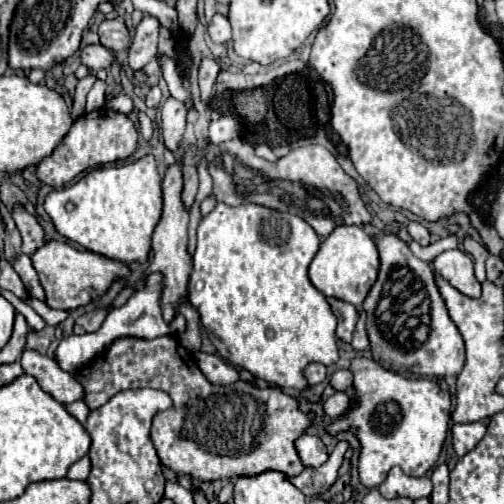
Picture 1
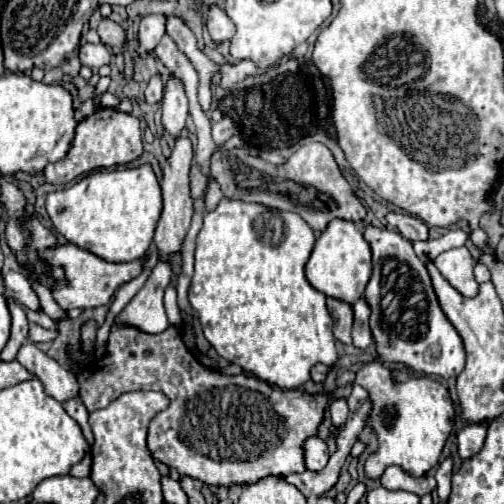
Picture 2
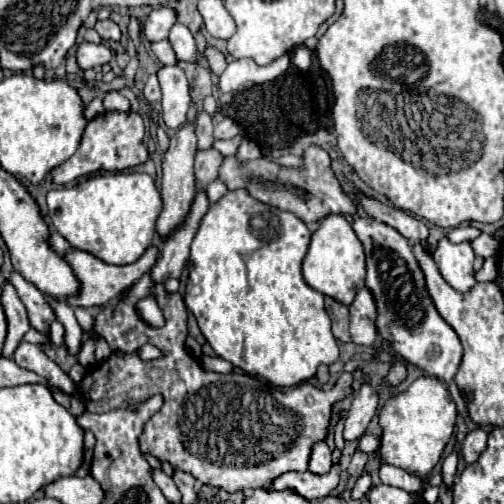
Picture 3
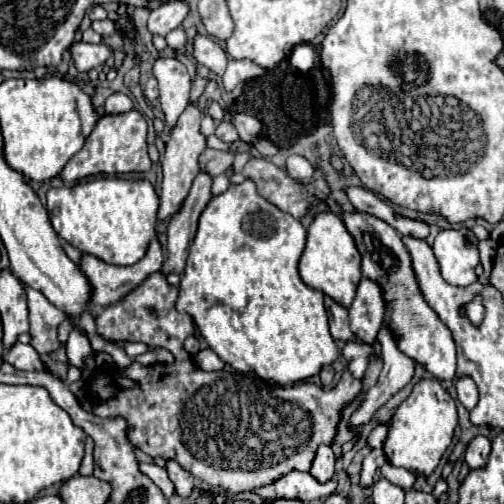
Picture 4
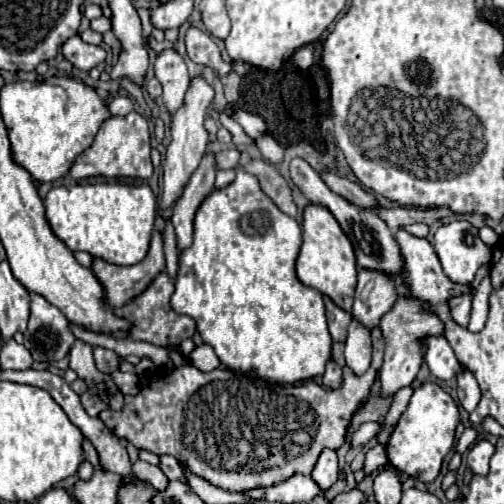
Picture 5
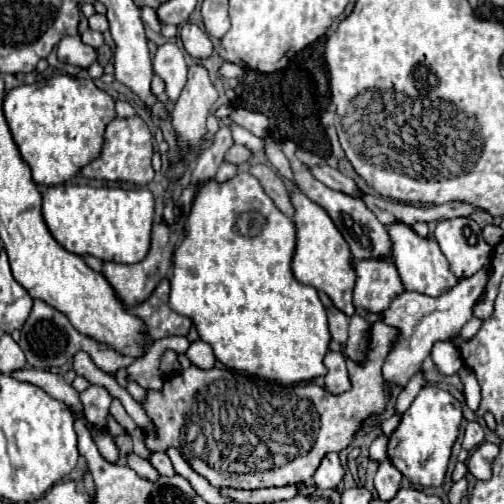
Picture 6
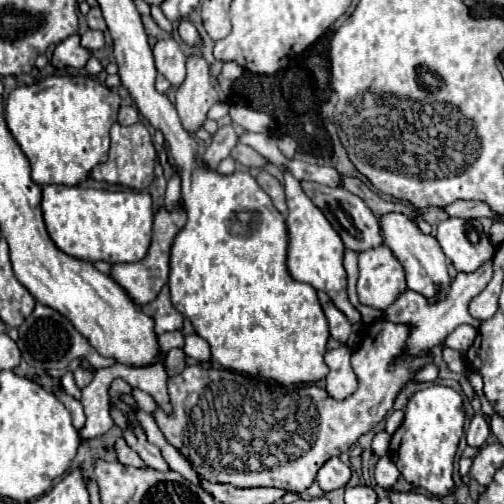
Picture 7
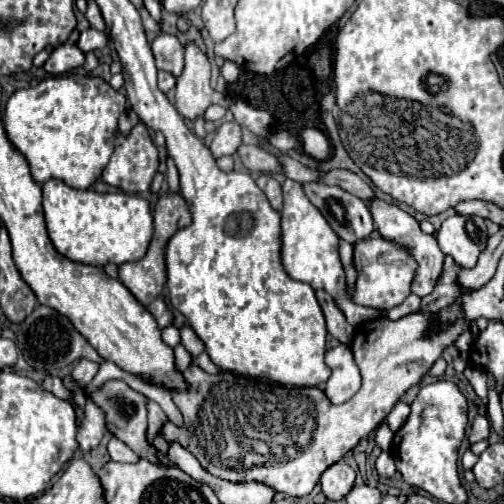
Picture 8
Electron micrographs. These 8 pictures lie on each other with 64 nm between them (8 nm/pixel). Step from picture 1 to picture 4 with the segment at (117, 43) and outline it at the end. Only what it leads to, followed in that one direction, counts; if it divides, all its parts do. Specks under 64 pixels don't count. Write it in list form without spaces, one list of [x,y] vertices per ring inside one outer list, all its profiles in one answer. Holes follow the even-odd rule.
[[[94,20],[92,22],[92,28],[102,34],[102,36],[108,36],[108,34],[114,34],[116,32],[116,26],[112,20]]]

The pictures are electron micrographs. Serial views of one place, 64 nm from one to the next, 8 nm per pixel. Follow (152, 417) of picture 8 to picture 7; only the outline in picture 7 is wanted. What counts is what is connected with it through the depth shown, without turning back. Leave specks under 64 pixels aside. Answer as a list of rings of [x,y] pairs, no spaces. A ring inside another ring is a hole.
[[[134,390],[134,400],[138,402],[140,410],[144,410],[144,412],[150,414],[150,416],[154,416],[158,404],[154,402],[154,398],[152,398],[150,394],[146,394],[146,392],[142,392],[142,390]]]

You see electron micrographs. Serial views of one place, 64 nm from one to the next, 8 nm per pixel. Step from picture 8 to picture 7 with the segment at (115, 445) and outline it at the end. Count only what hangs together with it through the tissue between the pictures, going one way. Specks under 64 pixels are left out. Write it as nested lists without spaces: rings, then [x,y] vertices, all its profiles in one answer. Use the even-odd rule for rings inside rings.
[[[122,438],[116,440],[114,452],[116,452],[118,462],[122,462],[122,464],[130,464],[130,466],[136,466],[136,468],[144,468],[144,466],[146,466],[146,464],[140,460],[140,456],[138,456],[136,452],[132,452],[132,450],[128,448],[128,444],[126,444]]]

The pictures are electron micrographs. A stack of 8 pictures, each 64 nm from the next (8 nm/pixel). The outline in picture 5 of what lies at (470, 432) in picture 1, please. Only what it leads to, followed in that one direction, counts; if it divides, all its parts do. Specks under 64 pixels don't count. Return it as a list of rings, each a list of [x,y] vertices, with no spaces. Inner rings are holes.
[[[478,440],[470,450],[468,450],[468,466],[476,476],[486,476],[488,474],[488,462],[494,454],[494,446],[488,440]]]

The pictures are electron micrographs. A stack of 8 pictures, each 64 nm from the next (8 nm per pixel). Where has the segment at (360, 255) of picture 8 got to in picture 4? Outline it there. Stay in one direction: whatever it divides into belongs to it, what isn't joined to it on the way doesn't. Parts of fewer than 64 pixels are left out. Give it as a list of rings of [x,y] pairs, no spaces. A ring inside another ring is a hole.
[[[362,278],[356,298],[348,308],[348,312],[350,312],[352,332],[364,342],[372,344],[388,312],[388,302],[384,300],[382,288],[374,280]]]

